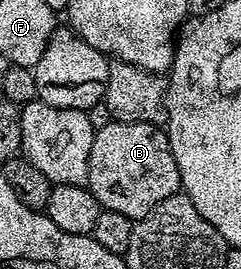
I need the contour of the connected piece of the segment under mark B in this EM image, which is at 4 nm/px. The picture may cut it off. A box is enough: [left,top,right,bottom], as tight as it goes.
[86,119,181,219]

